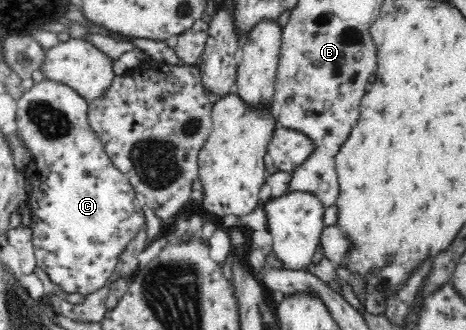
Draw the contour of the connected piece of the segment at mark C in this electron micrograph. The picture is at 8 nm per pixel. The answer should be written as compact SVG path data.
M37 77L36 83L17 100L16 112L18 135L20 136L20 140L22 140L22 144L26 146L27 152L32 155L30 163L27 165L28 170L23 171L23 174L31 181L32 185L32 188L29 189L26 203L33 219L33 244L37 266L41 267L48 274L51 281L57 284L65 293L80 293L80 295L84 295L85 297L106 285L108 279L112 277L116 265L118 265L120 253L126 249L128 243L136 237L138 231L140 231L146 223L146 217L144 216L144 211L141 206L141 198L138 196L137 191L130 185L130 182L126 180L124 174L114 166L112 160L110 160L110 157L106 154L102 142L100 142L96 136L96 132L90 127L87 120L88 108L89 103L75 89L63 83L58 83L57 81Z

